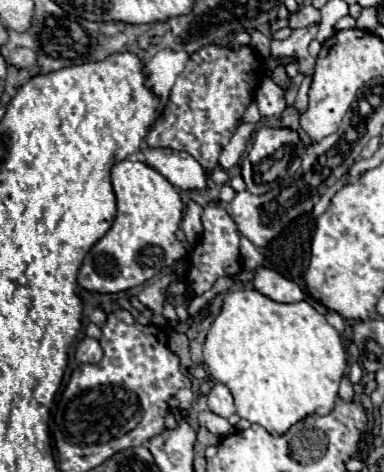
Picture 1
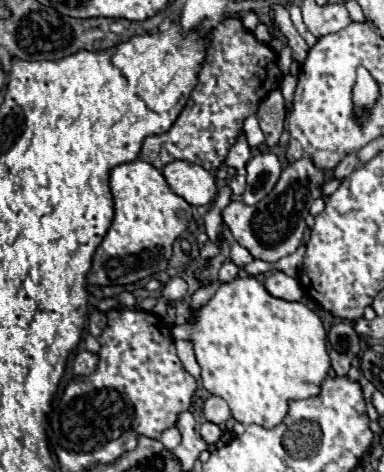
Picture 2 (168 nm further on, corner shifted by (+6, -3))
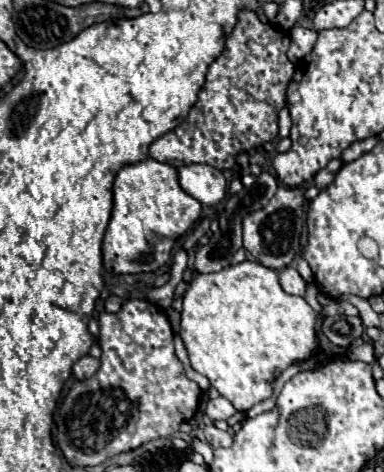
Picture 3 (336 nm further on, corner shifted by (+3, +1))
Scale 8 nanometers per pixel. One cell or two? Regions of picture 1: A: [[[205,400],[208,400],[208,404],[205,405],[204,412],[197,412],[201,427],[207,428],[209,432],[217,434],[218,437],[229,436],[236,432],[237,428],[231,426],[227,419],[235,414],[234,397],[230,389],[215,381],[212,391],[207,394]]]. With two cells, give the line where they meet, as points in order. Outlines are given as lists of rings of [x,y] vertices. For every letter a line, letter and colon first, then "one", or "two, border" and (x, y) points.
A: two, border (205, 408), (216, 413), (226, 419)

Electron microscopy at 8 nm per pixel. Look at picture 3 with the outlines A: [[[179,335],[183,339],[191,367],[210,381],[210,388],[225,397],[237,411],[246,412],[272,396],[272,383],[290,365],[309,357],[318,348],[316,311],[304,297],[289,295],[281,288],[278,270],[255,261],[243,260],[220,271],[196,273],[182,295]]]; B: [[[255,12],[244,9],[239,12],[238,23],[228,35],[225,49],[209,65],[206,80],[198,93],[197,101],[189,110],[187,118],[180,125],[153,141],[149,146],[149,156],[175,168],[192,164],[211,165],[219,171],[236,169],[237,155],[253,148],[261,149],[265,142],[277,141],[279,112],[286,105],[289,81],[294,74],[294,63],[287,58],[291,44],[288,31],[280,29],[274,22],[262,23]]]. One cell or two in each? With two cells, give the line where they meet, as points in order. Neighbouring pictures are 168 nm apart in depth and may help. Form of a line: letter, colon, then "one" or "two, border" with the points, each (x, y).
A: one
B: one

